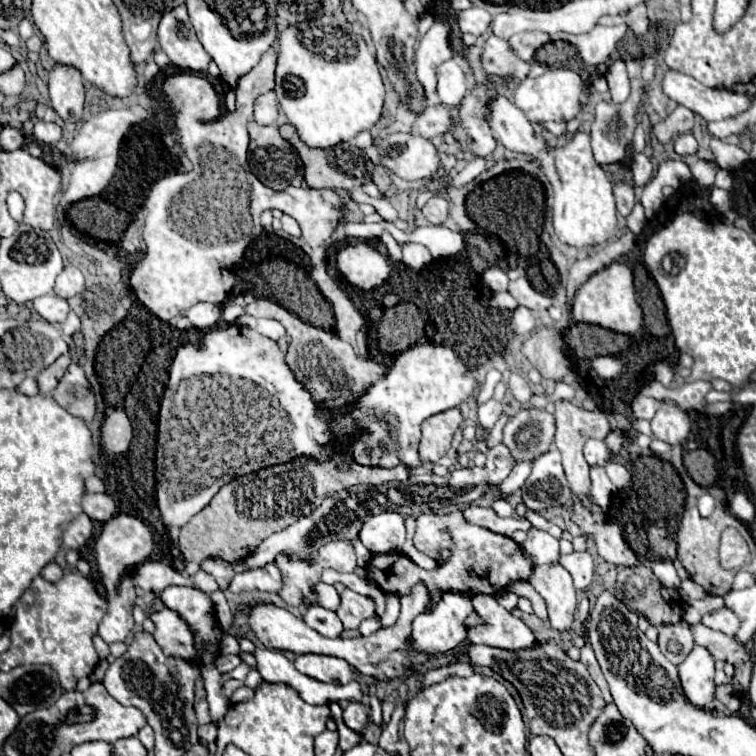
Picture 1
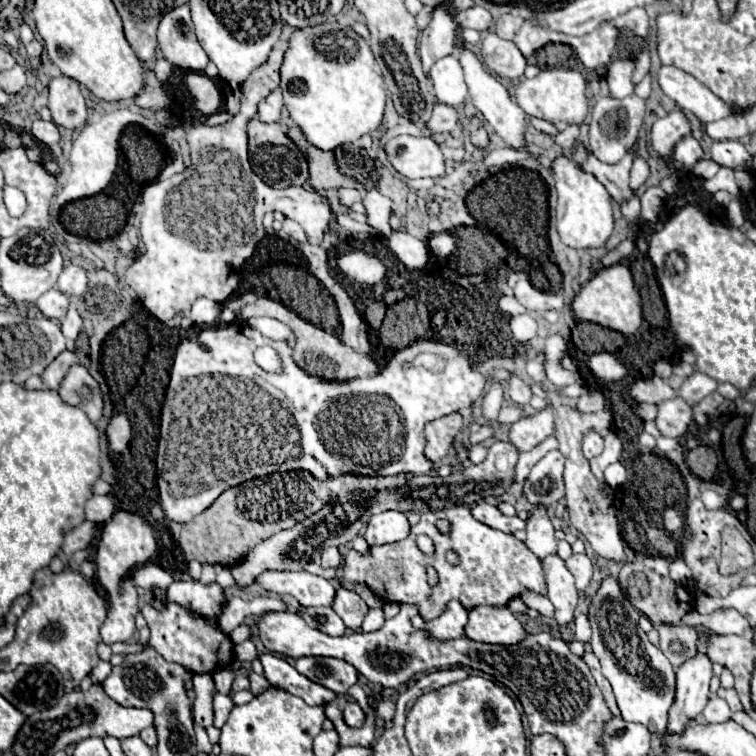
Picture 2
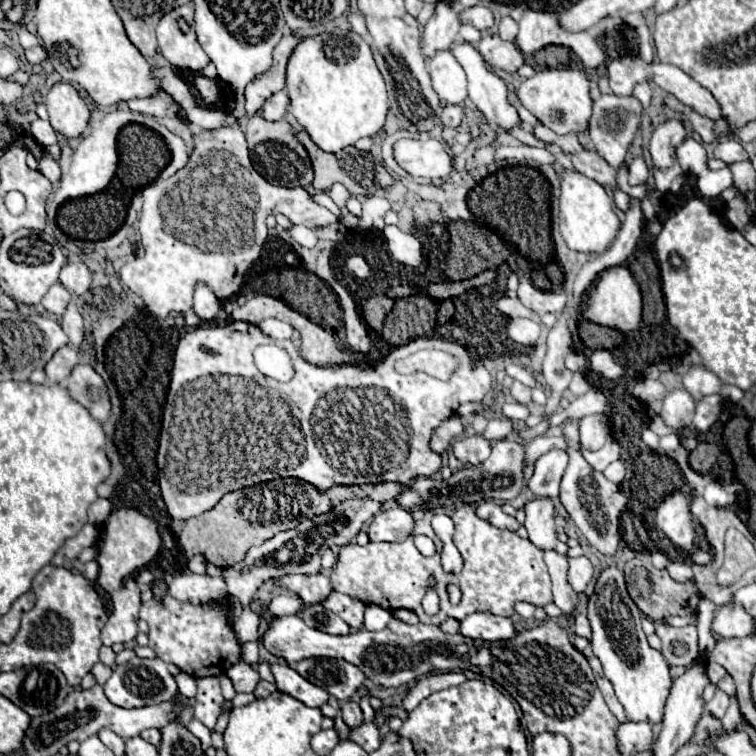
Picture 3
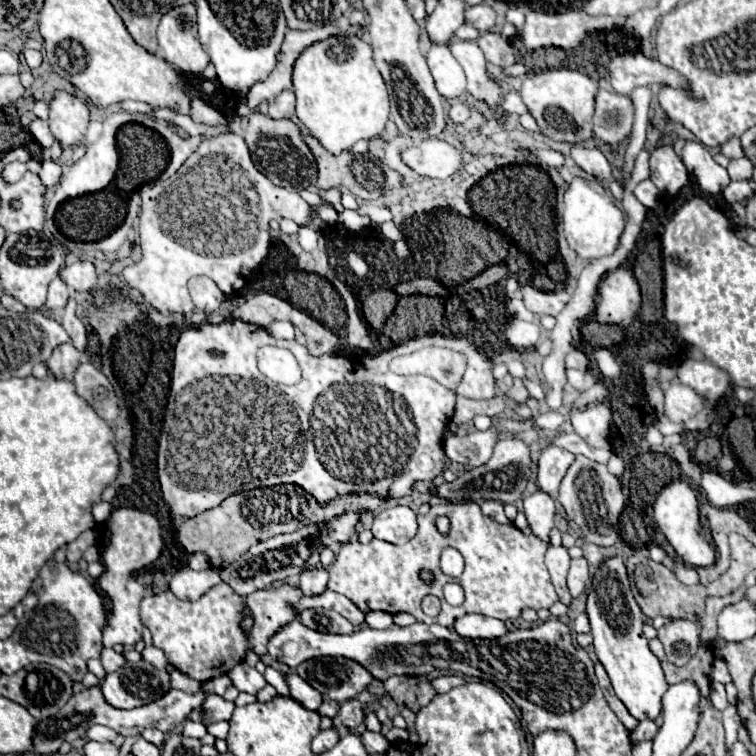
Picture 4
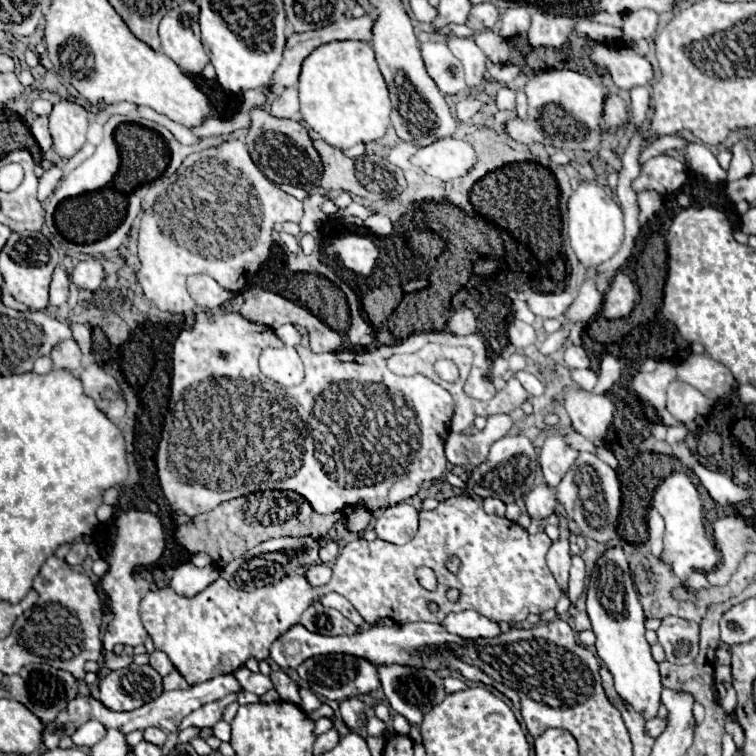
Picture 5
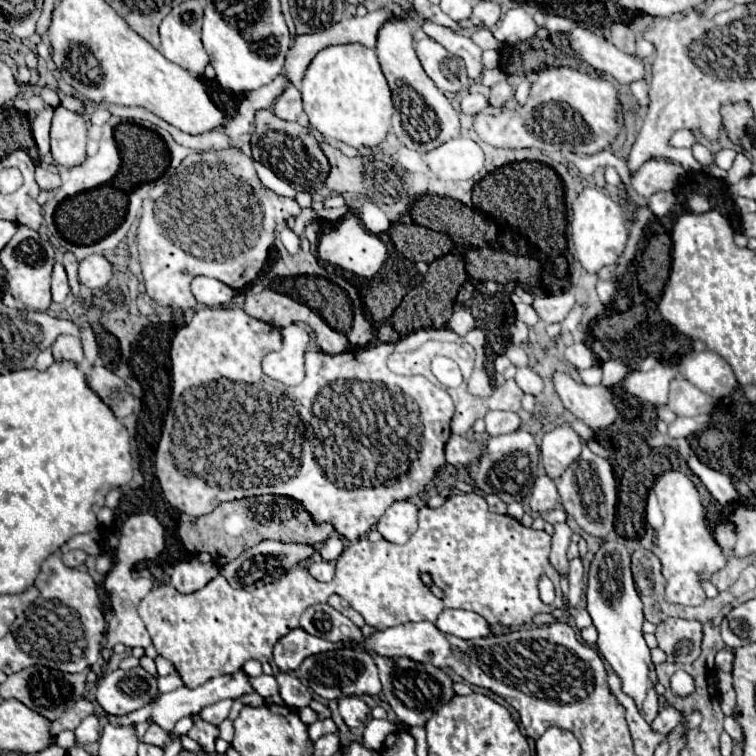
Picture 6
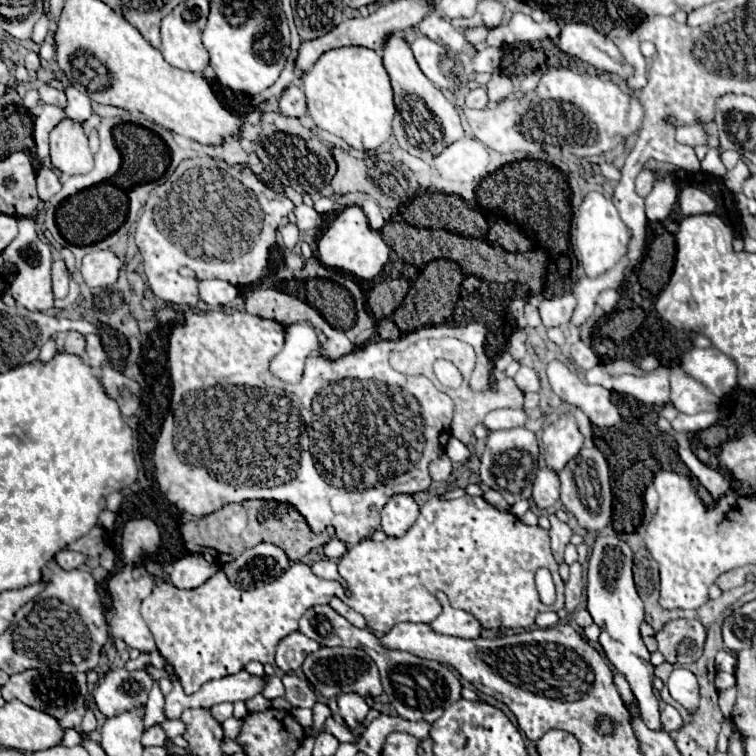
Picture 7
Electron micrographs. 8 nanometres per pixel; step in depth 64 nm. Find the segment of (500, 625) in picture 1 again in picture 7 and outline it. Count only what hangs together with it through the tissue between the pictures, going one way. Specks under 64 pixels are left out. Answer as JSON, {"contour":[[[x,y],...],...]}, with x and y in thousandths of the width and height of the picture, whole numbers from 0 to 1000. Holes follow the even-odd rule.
{"contour":[[[578,783],[577,790],[585,799],[582,815],[569,823],[569,831],[577,839],[606,841],[606,844],[632,844],[635,841],[638,831],[624,812],[619,812],[614,807],[601,807],[586,783]]]}

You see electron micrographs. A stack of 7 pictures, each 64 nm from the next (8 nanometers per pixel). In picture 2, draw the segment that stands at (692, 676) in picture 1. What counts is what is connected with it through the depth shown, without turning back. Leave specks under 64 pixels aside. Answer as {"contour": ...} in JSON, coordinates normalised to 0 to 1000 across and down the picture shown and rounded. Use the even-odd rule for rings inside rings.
{"contour":[[[921,865],[894,886],[892,931],[884,939],[884,971],[902,971],[910,952],[929,944],[937,929],[942,876],[934,865]]]}

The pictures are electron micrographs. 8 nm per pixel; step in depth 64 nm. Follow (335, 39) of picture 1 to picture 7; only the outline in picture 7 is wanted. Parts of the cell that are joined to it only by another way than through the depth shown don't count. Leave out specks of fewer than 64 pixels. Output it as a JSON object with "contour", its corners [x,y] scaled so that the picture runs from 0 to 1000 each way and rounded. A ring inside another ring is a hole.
{"contour":[[[463,61],[463,63],[444,63],[434,66],[423,79],[410,90],[410,95],[402,101],[402,122],[407,132],[407,148],[421,169],[450,180],[455,188],[460,188],[471,198],[497,198],[503,196],[519,177],[519,156],[524,151],[521,140],[521,124],[516,101],[505,85],[505,74],[495,66],[479,63],[479,61]]]}

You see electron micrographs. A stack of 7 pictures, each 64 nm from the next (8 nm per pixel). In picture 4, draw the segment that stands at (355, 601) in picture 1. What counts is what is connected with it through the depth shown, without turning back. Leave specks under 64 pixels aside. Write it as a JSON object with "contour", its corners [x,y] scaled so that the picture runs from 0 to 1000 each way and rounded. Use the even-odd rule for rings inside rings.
{"contour":[[[431,780],[423,788],[405,788],[405,804],[431,804],[431,807],[444,807],[450,810],[458,820],[463,820],[468,828],[479,828],[481,825],[481,812],[452,786]]]}

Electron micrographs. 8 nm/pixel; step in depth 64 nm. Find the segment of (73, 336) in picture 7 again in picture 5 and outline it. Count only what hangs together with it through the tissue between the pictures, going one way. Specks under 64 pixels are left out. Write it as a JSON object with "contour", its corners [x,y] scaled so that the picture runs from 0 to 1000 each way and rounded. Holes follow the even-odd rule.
{"contour":[[[98,447],[93,450],[82,450],[69,460],[69,479],[71,487],[90,487],[93,492],[101,492],[106,487],[106,476],[108,476],[108,466],[103,460],[103,452]]]}

